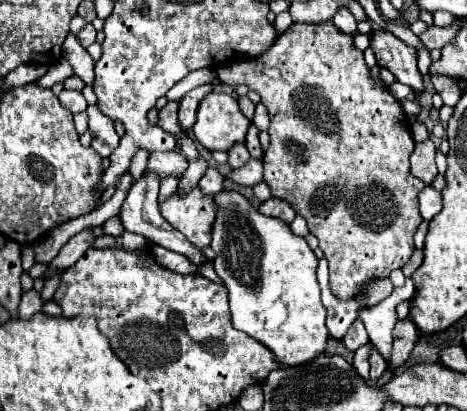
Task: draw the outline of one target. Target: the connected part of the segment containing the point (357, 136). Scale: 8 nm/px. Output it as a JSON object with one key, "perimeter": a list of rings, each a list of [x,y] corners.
{"perimeter":[[[331,20],[317,22],[317,24],[293,22],[289,26],[289,30],[275,40],[275,44],[273,44],[273,48],[269,48],[269,52],[263,52],[255,60],[227,62],[227,64],[219,66],[215,72],[217,72],[217,78],[223,84],[229,84],[229,86],[247,84],[249,90],[255,90],[261,96],[261,104],[269,110],[269,116],[271,116],[271,128],[269,128],[271,146],[263,154],[263,164],[265,164],[263,182],[271,188],[273,198],[281,198],[281,200],[289,202],[291,208],[295,208],[295,212],[307,220],[309,232],[313,236],[317,236],[319,248],[323,250],[323,254],[329,262],[329,288],[333,290],[333,294],[339,300],[353,300],[355,294],[359,294],[365,284],[369,284],[377,278],[387,278],[393,270],[403,268],[405,262],[411,258],[411,254],[415,250],[413,234],[417,232],[419,224],[423,222],[423,218],[419,214],[419,208],[417,208],[417,194],[425,188],[425,184],[409,172],[409,156],[415,148],[415,142],[413,142],[411,132],[409,132],[407,114],[403,112],[401,102],[389,92],[389,88],[377,84],[371,78],[371,72],[369,72],[369,68],[363,60],[363,52],[353,46],[353,36],[343,34],[341,30],[337,30],[337,26]]]}

